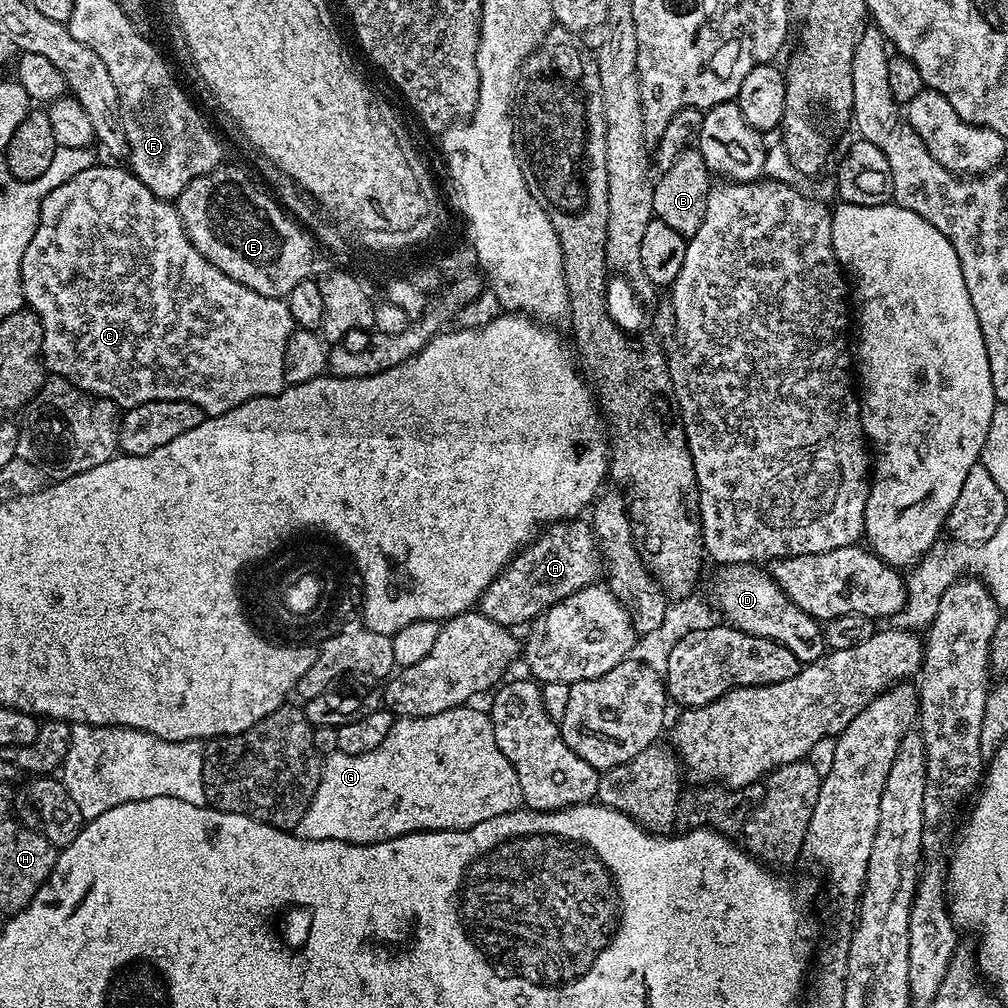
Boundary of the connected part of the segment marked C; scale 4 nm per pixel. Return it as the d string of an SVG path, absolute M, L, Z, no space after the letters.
M127 167L87 168L82 170L82 174L74 174L74 178L62 182L62 186L46 194L40 203L40 225L34 230L34 238L30 238L30 246L26 246L26 254L22 254L20 277L25 305L42 322L42 359L45 369L52 376L60 376L92 396L113 400L121 409L127 410L155 400L181 400L194 402L194 406L201 408L208 416L217 416L247 400L276 396L286 387L283 358L286 344L294 331L287 299L263 296L250 290L250 286L242 286L242 282L234 282L234 278L222 274L218 266L194 250L175 207L169 201L158 199Z

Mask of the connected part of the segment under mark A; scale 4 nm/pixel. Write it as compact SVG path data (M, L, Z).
M584 518L560 520L557 524L547 525L535 539L525 544L519 553L513 556L512 561L492 579L490 586L486 586L486 590L480 595L478 611L490 618L490 622L498 622L509 630L515 629L515 624L527 625L550 606L562 602L562 598L570 598L570 594L574 594L578 589L597 583L596 571L599 568L601 571L602 561L591 523Z

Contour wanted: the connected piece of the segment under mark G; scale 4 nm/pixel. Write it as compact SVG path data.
M461 706L451 708L442 714L433 716L402 716L393 719L390 726L390 734L382 741L382 746L370 750L370 754L342 754L334 752L323 757L320 766L320 781L318 790L314 790L314 798L302 814L302 818L296 823L294 832L301 840L341 840L351 844L377 844L383 840L389 840L395 836L405 836L411 832L457 832L466 830L470 826L478 826L478 822L486 822L486 818L498 818L498 814L510 814L517 812L524 804L522 798L522 786L518 786L518 774L514 774L514 766L498 750L494 742L494 726L492 717L487 711L479 712L473 706Z

